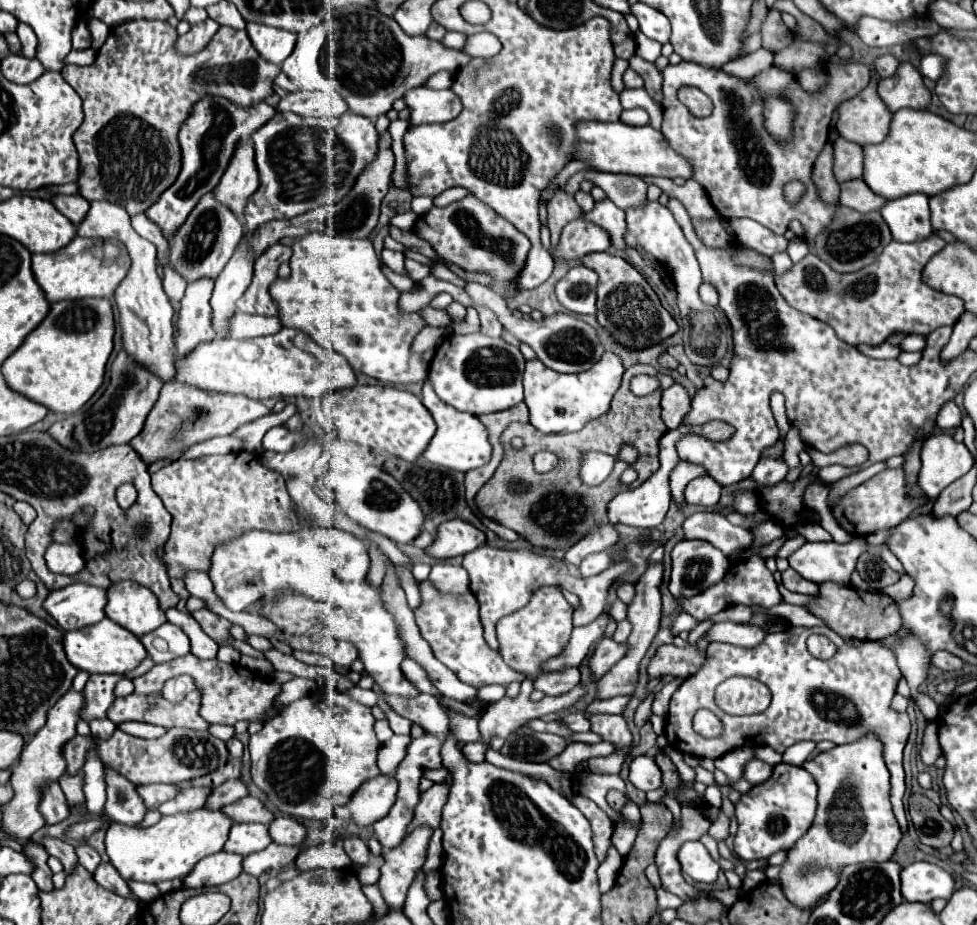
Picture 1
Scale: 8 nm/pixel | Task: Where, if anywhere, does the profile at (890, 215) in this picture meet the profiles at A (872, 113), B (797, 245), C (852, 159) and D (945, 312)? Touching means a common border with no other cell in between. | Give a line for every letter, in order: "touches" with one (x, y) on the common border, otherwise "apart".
A: apart
B: apart
C: apart
D: touches (912, 242)

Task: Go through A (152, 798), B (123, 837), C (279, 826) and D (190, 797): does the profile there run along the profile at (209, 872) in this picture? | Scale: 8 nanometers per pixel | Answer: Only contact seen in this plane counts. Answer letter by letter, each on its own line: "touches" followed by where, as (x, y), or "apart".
A: apart
B: touches (200, 861)
C: apart
D: apart

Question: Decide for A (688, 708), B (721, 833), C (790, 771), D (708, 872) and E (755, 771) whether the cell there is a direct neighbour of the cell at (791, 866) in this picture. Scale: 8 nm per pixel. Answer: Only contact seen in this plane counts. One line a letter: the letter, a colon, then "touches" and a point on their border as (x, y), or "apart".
A: touches (886, 768)
B: apart
C: touches (816, 807)
D: apart
E: apart

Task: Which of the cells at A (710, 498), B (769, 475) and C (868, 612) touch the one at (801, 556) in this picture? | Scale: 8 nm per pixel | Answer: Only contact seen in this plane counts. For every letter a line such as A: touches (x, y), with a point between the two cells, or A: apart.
A: apart
B: apart
C: touches (835, 582)

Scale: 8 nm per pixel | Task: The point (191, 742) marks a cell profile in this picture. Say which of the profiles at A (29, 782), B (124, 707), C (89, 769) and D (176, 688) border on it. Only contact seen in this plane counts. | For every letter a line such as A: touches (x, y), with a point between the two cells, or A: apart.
A: touches (63, 753)
B: touches (188, 728)
C: touches (97, 755)
D: apart

